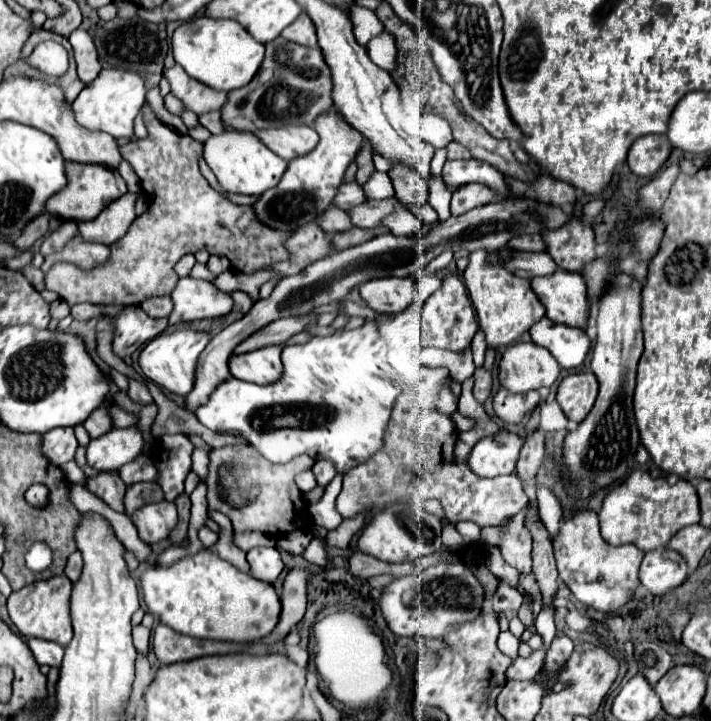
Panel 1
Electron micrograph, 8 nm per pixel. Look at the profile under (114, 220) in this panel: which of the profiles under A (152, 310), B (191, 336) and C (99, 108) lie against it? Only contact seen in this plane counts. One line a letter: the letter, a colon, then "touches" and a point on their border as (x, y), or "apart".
A: apart
B: apart
C: apart

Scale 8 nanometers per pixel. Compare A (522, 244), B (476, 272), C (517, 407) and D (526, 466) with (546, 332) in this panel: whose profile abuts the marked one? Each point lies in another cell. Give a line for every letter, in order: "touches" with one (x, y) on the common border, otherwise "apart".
A: apart
B: touches (535, 322)
C: apart
D: apart

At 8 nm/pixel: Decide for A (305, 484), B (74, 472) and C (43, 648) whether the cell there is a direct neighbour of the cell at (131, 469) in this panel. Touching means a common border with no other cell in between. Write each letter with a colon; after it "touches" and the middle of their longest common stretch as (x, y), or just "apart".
A: apart
B: apart
C: apart

